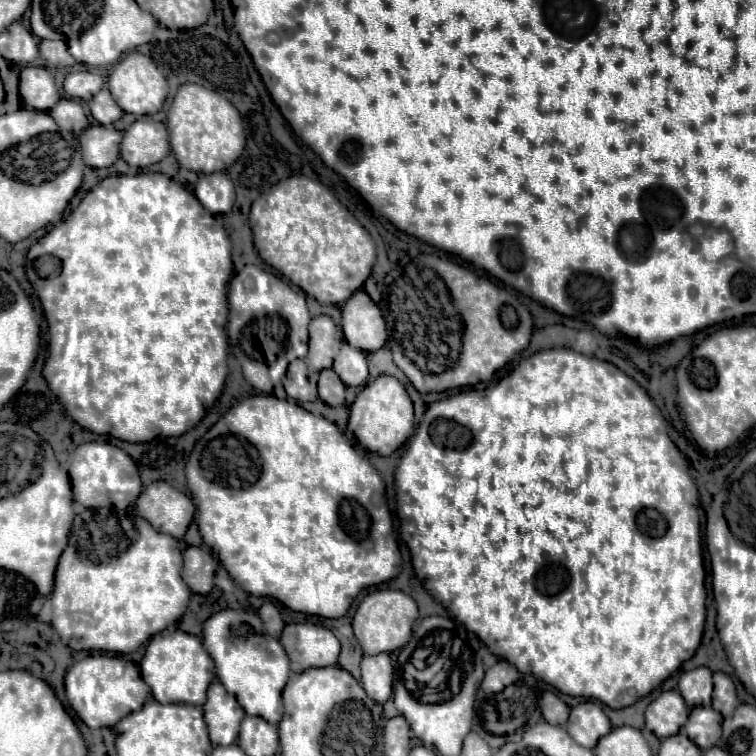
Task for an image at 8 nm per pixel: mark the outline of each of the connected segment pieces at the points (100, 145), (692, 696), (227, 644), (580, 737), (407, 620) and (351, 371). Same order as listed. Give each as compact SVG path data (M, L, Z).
M90 125L80 135L80 147L82 157L88 167L110 167L118 155L120 155L120 141L122 131L114 127L102 127L102 125Z
M696 667L692 671L684 671L678 683L678 689L690 709L702 705L710 707L712 697L712 671L708 667Z
M222 609L210 615L202 631L204 649L216 665L216 675L228 693L234 693L248 715L258 715L272 725L282 717L282 689L288 681L290 667L282 643L262 633L262 621L256 613Z
M586 701L586 703L580 703L570 709L570 719L566 723L566 731L570 733L570 737L574 737L574 741L578 745L594 749L598 739L604 737L606 733L610 733L610 729L612 729L610 719L602 711L600 703Z
M372 591L368 593L362 603L358 605L358 611L354 613L352 627L354 635L362 645L364 655L378 655L378 653L392 653L400 647L404 647L410 641L412 635L412 623L418 617L418 607L414 599L402 591Z
M344 345L332 365L332 369L338 373L344 385L348 387L360 387L368 379L368 365L366 365L366 353L360 349L354 349L350 345Z

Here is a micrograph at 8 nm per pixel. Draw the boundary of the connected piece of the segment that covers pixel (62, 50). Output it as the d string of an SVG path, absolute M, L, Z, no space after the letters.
M40 41L40 55L48 61L50 67L72 67L76 59L68 53L64 41Z

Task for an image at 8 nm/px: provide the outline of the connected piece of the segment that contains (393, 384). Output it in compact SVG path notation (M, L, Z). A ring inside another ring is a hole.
M390 375L376 377L370 381L358 395L350 407L348 429L356 435L356 439L372 453L392 455L414 431L414 409L412 399L408 397L402 383L398 383Z

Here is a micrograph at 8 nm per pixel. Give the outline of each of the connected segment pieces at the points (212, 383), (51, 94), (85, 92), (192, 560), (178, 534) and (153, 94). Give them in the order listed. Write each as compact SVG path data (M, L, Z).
M138 173L138 175L110 175L102 179L96 187L88 191L88 195L80 201L80 205L70 213L68 219L64 219L60 225L56 225L52 231L48 231L36 247L50 249L50 255L62 257L62 273L56 279L44 279L36 281L36 293L42 301L44 315L48 321L48 335L50 335L50 347L48 347L48 359L44 365L44 379L50 387L50 391L62 401L68 415L84 429L100 435L112 435L116 439L128 441L128 443L146 443L154 437L178 437L192 427L198 425L198 421L204 417L204 413L216 403L222 387L225 386L228 367L226 367L226 319L228 319L228 301L226 301L226 285L230 282L234 267L230 259L230 239L224 231L224 227L218 223L218 219L210 217L200 201L178 185L174 179L162 175L162 173Z
M24 67L20 73L20 97L32 109L52 109L60 101L54 75L44 67Z
M72 71L66 75L64 81L64 91L72 99L82 99L90 101L104 85L104 79L98 73L92 71Z
M188 547L184 551L182 579L194 593L210 593L218 559L204 547Z
M156 481L148 485L138 501L136 501L138 515L144 517L156 531L168 533L176 539L182 539L192 517L194 517L194 503L184 493L176 491L166 481Z
M128 53L110 73L108 77L108 89L114 97L114 101L126 111L134 115L154 115L162 109L164 99L168 95L168 83L164 75L156 69L154 61L142 53Z

